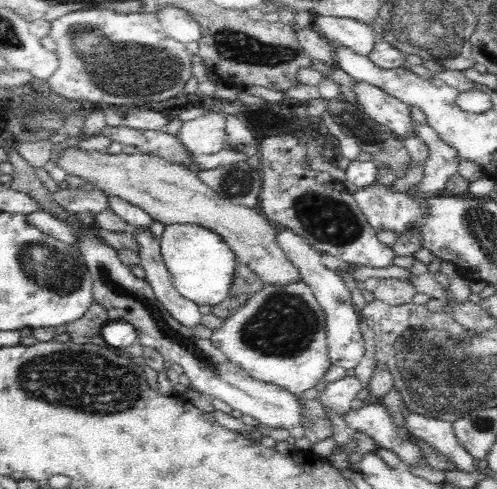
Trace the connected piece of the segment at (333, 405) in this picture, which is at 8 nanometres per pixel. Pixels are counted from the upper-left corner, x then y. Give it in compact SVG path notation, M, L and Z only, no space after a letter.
M345 375L343 378L327 383L324 390L318 392L317 398L339 416L350 412L351 402L356 399L356 394L363 388L363 383L356 376Z

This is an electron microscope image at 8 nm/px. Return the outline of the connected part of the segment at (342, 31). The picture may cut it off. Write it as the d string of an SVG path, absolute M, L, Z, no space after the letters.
M313 17L312 25L325 38L360 56L369 56L378 41L371 26L352 18Z

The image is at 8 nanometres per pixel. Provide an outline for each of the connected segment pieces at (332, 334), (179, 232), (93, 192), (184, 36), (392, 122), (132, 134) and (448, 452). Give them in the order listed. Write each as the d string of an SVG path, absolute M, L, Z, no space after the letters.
M277 230L276 239L287 254L288 259L298 267L301 279L307 284L315 294L318 302L326 313L326 342L331 364L342 366L346 370L356 368L365 354L365 343L360 325L358 324L358 316L354 302L352 302L352 294L342 275L338 275L336 271L331 271L324 266L320 259L321 252L314 250L301 236L291 230Z
M172 224L166 225L160 237L160 252L166 263L166 268L171 274L172 284L184 298L195 302L199 306L202 304L214 306L228 296L237 262L235 261L235 252L228 246L227 242L224 242L224 239L219 234L194 224Z
M84 187L66 188L50 193L54 202L70 213L86 214L86 212L94 212L98 214L110 209L108 207L109 195L95 187L90 189L84 189Z
M162 5L155 15L159 18L165 33L183 45L188 42L199 42L201 26L192 15L174 6Z
M356 81L350 90L356 95L356 103L370 119L397 133L400 139L405 139L410 133L418 134L414 131L414 121L410 116L411 108L404 102L366 82Z
M126 126L107 128L101 133L111 139L112 143L121 143L123 147L134 146L138 152L168 159L168 162L184 165L194 171L203 171L195 162L191 162L192 154L186 150L176 135L170 135L165 130L135 130Z
M406 411L404 424L410 434L424 440L429 446L433 446L440 454L453 462L458 470L464 470L464 472L477 470L480 472L476 466L478 460L456 441L452 422Z

